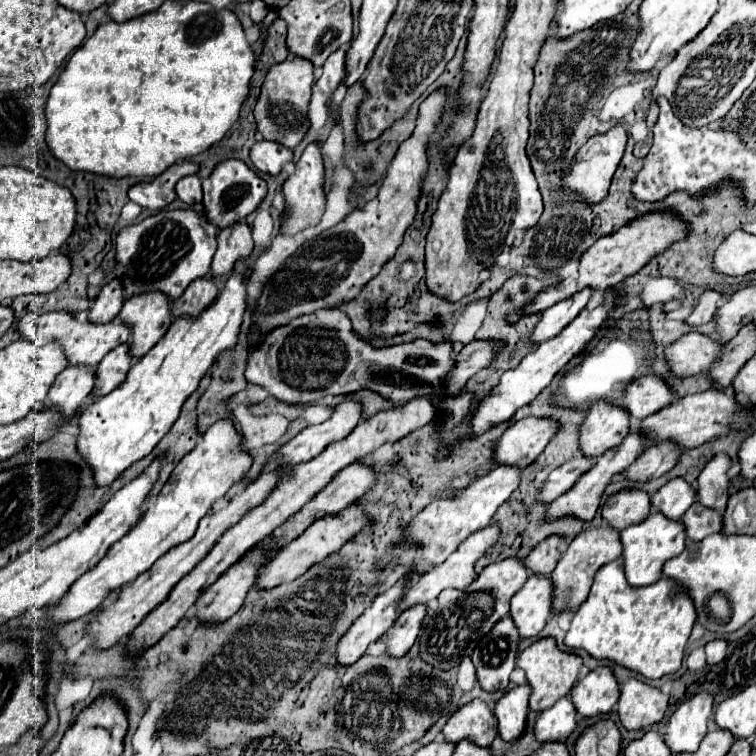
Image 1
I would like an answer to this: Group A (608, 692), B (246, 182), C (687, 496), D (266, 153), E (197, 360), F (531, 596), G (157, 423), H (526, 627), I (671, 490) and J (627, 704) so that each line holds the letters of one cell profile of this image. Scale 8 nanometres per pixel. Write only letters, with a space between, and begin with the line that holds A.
A
B
C I
D
E G
F H
J

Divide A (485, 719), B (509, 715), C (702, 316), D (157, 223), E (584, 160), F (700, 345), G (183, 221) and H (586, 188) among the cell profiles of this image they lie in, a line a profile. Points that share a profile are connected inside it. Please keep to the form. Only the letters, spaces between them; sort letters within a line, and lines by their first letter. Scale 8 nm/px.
A
B
C
D G
E H
F

